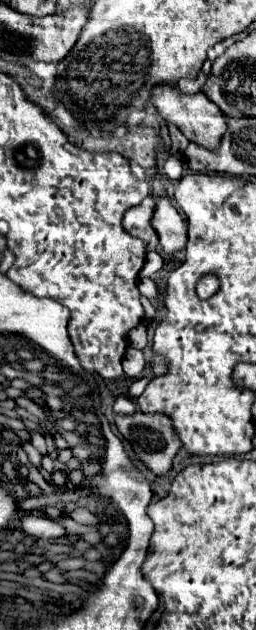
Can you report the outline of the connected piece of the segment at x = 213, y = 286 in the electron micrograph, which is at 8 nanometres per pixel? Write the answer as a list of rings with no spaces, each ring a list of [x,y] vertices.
[[[205,276],[198,282],[196,293],[200,299],[205,300],[214,295],[219,287],[220,283],[217,278],[214,278],[214,276]]]

